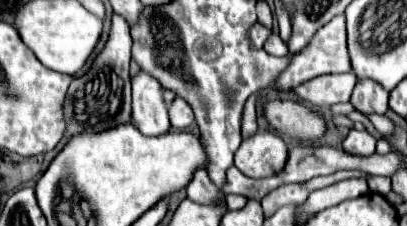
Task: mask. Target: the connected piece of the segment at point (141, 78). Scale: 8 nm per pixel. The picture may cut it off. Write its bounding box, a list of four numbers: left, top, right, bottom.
[133,72,169,136]

